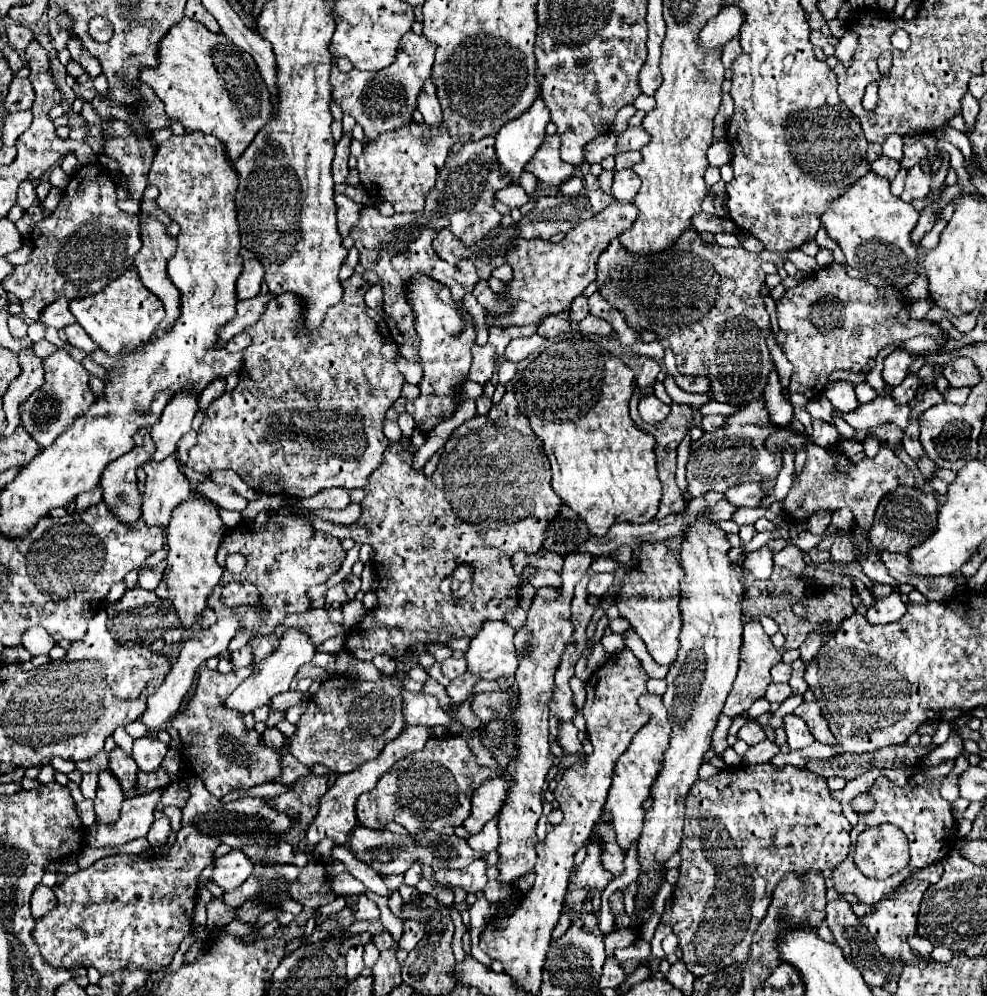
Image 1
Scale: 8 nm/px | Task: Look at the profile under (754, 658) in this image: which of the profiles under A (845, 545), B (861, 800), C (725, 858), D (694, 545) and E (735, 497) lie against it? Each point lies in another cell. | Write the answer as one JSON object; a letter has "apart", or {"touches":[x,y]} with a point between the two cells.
{"A":"apart","B":"apart","C":"apart","D":{"touches":[737,669]},"E":"apart"}

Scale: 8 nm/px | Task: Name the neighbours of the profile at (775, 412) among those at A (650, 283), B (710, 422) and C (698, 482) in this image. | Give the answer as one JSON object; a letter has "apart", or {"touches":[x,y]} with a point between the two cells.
{"A":{"touches":[766,382]},"B":"apart","C":{"touches":[768,413]}}

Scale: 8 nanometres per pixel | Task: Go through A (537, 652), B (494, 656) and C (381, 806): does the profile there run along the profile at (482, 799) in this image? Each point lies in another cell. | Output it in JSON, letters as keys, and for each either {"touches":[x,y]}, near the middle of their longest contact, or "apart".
{"A":{"touches":[503,801]},"B":"apart","C":{"touches":[473,793]}}

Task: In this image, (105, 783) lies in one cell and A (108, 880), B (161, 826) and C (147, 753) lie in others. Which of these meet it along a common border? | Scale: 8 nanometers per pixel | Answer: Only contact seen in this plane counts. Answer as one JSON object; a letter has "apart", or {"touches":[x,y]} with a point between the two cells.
{"A":"apart","B":"apart","C":"apart"}

